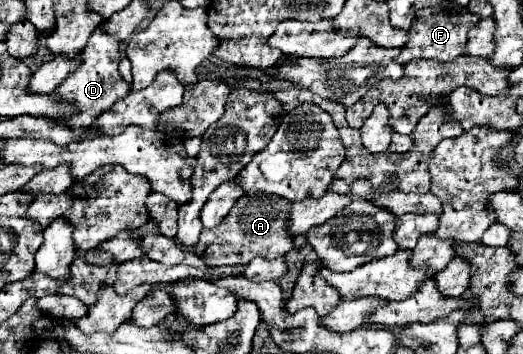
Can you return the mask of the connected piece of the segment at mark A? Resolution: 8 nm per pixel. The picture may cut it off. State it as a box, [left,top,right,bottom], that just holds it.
[195,196,293,266]

